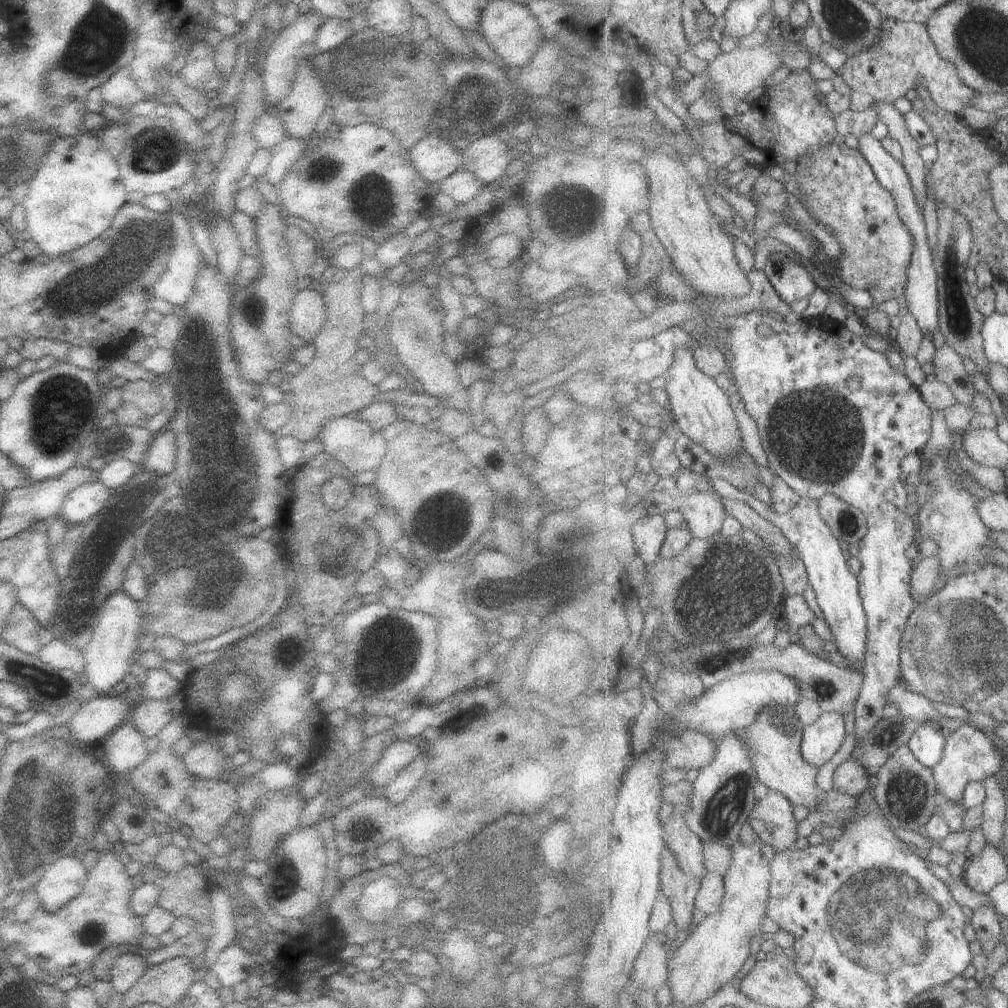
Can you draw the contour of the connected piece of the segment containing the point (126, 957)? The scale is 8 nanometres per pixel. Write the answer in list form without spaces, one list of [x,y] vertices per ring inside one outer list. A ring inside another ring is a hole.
[[[121,953],[110,970],[110,981],[116,994],[125,995],[140,980],[148,967],[148,963],[141,956]]]

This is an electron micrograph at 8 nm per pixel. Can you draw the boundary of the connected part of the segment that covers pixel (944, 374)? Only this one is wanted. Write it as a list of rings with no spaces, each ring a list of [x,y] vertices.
[[[946,343],[937,350],[933,364],[937,380],[951,386],[960,403],[972,404],[979,391],[976,390],[974,376],[970,376],[966,370],[964,359],[955,348]]]

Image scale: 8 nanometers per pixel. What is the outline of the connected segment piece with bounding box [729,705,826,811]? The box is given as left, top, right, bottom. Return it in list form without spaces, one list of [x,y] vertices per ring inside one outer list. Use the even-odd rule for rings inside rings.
[[[766,706],[760,712],[758,720],[746,728],[746,730],[738,730],[730,736],[738,736],[742,740],[748,742],[750,748],[750,756],[754,762],[755,771],[758,772],[759,780],[771,790],[782,792],[784,796],[788,796],[788,800],[794,806],[805,806],[810,811],[818,809],[820,802],[826,796],[826,790],[820,788],[820,784],[816,783],[820,776],[820,767],[815,764],[810,764],[804,758],[803,742],[805,738],[804,721],[798,718],[798,726],[792,730],[790,726],[782,728],[776,724],[778,712],[774,710],[776,706]]]

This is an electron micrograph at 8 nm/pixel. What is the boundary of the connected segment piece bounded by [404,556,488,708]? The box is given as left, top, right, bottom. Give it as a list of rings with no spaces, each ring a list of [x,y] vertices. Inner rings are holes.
[[[469,556],[456,559],[456,562],[442,564],[432,561],[424,564],[420,580],[410,588],[404,596],[404,608],[422,610],[438,620],[438,652],[436,672],[432,675],[430,684],[423,690],[420,701],[430,708],[446,698],[452,699],[458,692],[468,692],[476,686],[476,658],[482,658],[488,652],[488,634],[484,630],[484,621],[470,612],[464,604],[464,580],[472,572],[472,561]]]

